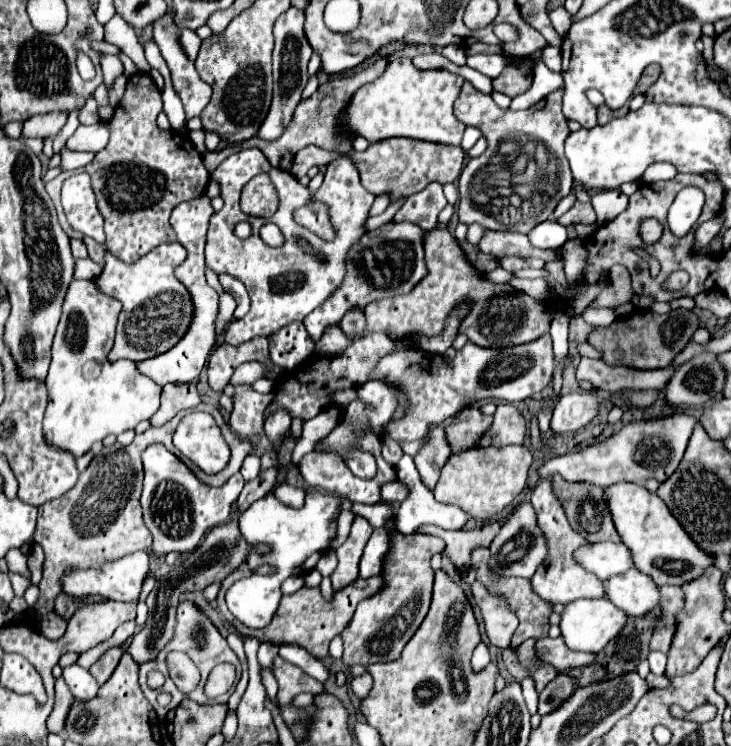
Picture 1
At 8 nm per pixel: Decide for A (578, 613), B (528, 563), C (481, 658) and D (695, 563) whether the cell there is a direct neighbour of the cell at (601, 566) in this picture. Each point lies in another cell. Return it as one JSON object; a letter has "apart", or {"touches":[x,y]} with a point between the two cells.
{"A":"apart","B":"apart","C":"apart","D":{"touches":[629,550]}}

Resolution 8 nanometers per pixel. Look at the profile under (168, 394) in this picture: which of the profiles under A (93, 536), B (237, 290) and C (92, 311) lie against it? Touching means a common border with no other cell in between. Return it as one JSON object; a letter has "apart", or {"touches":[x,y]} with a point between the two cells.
{"A":{"touches":[170,418]},"B":"apart","C":{"touches":[159,404]}}

